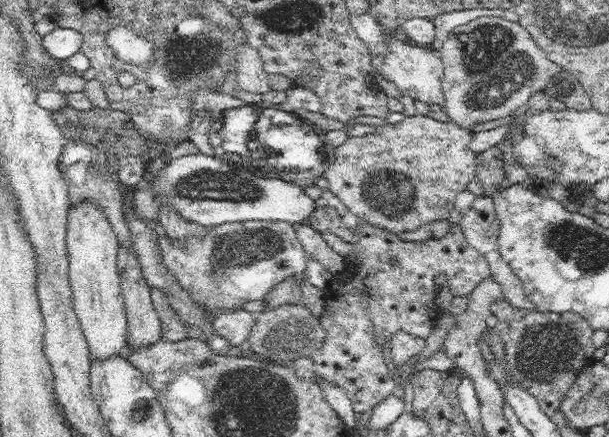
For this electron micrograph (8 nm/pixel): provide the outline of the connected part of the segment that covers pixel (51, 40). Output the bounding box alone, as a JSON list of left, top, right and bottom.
[42,26,84,62]

